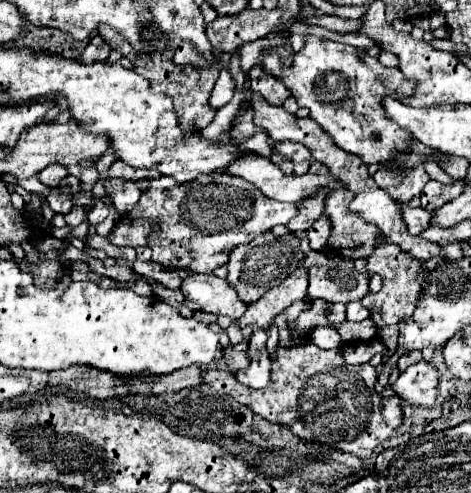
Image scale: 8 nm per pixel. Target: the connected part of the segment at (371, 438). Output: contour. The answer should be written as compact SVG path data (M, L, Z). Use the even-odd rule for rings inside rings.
M309 343L303 347L279 347L271 365L271 381L265 389L237 385L233 373L209 369L205 383L215 391L235 397L267 421L287 425L297 437L311 437L313 443L335 447L343 453L367 459L373 449L389 439L403 421L399 397L379 397L375 391L375 367L369 363L347 365L337 349L319 349Z

